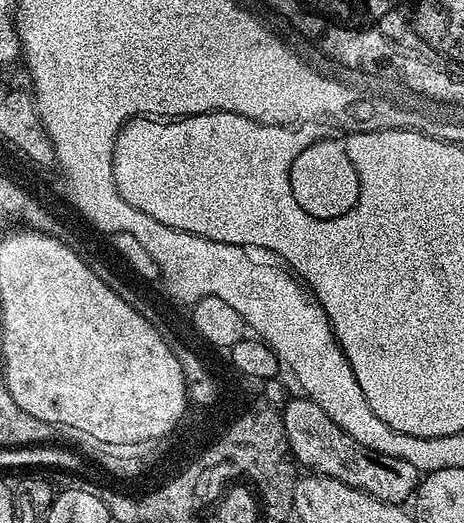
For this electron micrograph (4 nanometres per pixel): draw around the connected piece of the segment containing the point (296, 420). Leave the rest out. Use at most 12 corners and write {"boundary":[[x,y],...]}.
{"boundary":[[307,395],[281,416],[309,474],[403,506],[422,474],[350,439]]}

